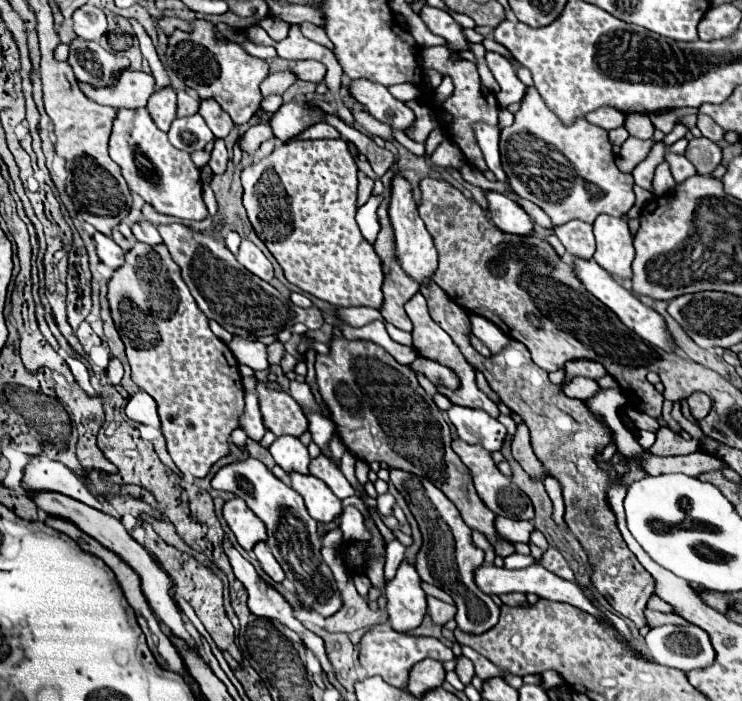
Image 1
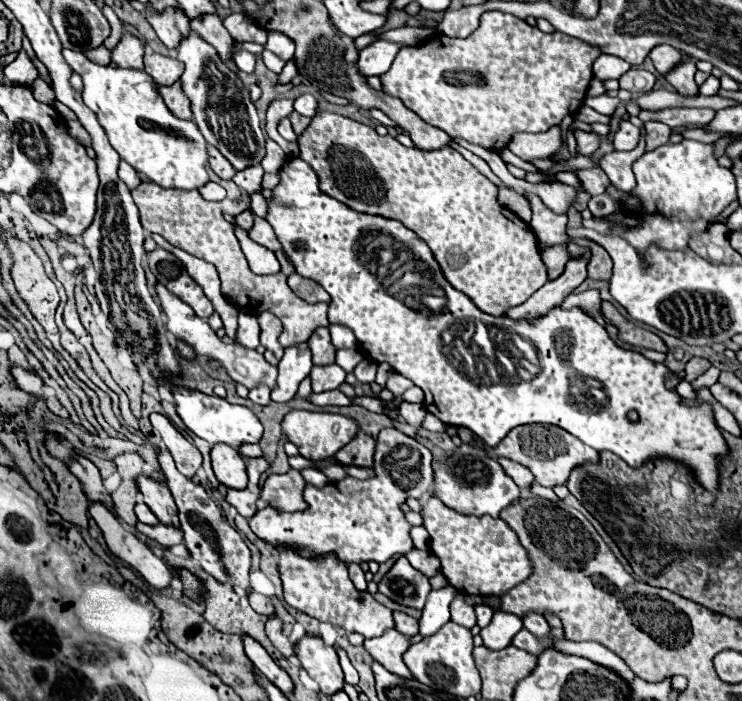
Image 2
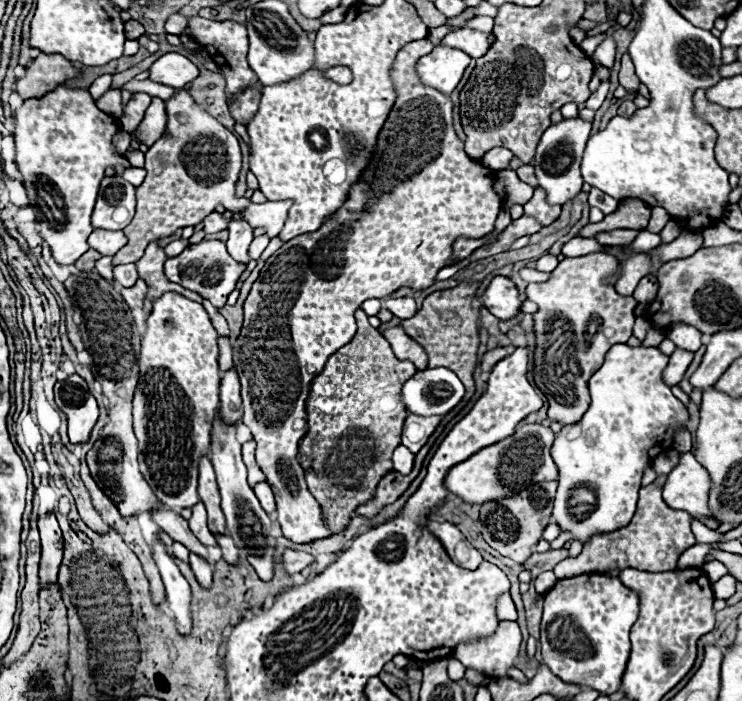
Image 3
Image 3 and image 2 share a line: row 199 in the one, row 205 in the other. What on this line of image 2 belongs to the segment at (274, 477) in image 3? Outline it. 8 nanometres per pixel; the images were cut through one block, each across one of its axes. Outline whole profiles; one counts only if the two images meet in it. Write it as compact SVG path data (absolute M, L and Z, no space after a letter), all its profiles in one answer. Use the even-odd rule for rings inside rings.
M330 112L316 114L310 126L304 130L304 134L298 140L300 140L300 158L308 162L318 174L322 192L344 202L356 212L396 218L406 228L414 230L434 252L446 280L456 290L462 290L480 310L492 316L502 316L506 314L508 308L514 308L522 302L524 302L522 312L508 312L510 318L530 320L530 318L542 316L550 308L560 306L562 300L586 280L588 260L578 258L578 260L568 260L566 270L556 280L548 282L548 268L542 262L540 246L530 226L524 220L520 220L514 212L510 210L502 212L502 206L496 202L496 192L494 192L496 186L486 176L482 176L452 146L446 146L440 150L420 150L414 146L406 148L396 138L380 136L372 126L366 126L356 120L344 118L340 114L330 114Z

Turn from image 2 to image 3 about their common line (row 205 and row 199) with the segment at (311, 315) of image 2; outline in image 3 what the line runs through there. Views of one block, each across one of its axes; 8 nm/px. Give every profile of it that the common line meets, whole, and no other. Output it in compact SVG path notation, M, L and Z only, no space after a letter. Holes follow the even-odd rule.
M178 90L166 100L166 108L168 128L146 152L146 178L136 188L136 216L124 228L128 244L112 256L112 266L140 260L150 242L166 238L178 228L196 226L214 212L216 204L224 204L232 214L242 212L250 204L250 200L234 196L234 184L242 166L236 136L218 124L218 120L212 120L186 90Z

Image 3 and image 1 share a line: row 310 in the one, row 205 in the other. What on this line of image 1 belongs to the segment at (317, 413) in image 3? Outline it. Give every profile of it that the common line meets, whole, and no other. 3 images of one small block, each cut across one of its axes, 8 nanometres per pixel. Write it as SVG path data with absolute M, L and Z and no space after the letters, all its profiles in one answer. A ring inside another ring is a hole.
M358 172L358 208L368 202L372 188L374 188L374 180L368 178L364 172Z

